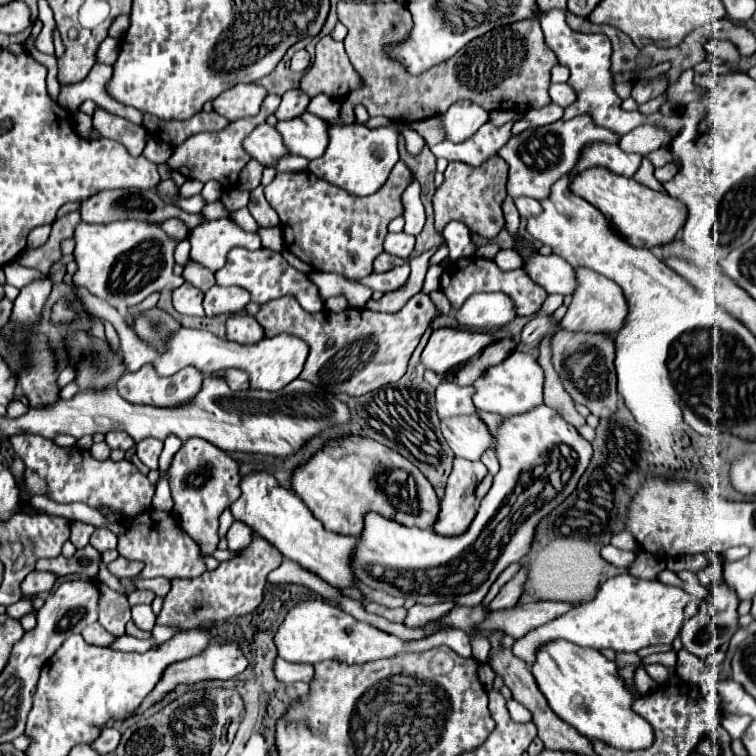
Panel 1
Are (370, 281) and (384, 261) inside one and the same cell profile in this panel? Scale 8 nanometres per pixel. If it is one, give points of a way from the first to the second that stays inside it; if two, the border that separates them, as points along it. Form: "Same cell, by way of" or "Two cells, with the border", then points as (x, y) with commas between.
Two cells, with the border (373, 272), (386, 273), (387, 271), (394, 269), (395, 267), (403, 265), (403, 263), (406, 263), (407, 261)

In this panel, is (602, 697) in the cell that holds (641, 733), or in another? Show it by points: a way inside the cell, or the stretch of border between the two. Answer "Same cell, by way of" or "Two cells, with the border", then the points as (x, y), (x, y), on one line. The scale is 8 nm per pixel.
Same cell, by way of (621, 715)

